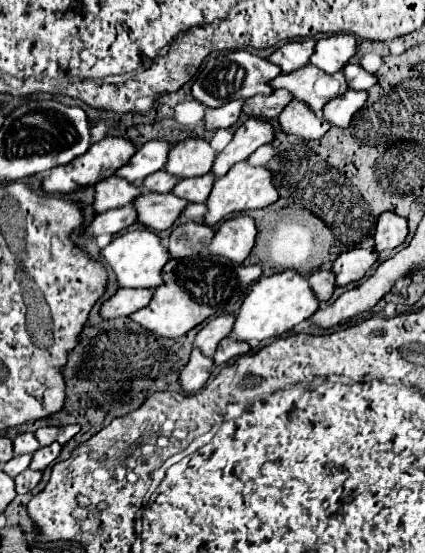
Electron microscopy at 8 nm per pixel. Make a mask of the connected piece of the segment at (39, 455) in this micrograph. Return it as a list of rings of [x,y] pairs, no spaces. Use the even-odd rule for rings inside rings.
[[[52,442],[50,446],[38,448],[38,450],[32,454],[30,468],[32,468],[32,470],[44,470],[48,464],[52,464],[52,462],[56,460],[58,454],[60,454],[60,444],[58,444],[58,442]]]

